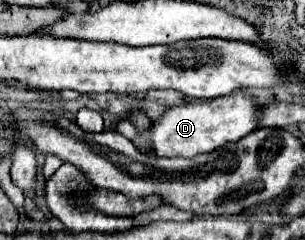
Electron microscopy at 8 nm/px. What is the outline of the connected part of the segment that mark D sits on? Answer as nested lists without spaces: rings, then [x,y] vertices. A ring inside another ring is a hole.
[[[239,88],[233,94],[219,96],[213,100],[189,100],[185,104],[175,104],[171,108],[165,108],[163,114],[157,120],[149,120],[149,126],[145,130],[139,130],[131,118],[123,118],[117,124],[117,130],[129,138],[139,152],[153,152],[159,158],[193,158],[197,154],[213,152],[229,142],[241,140],[249,132],[259,128],[259,122],[263,118],[263,104],[257,100],[257,96],[251,90]]]

